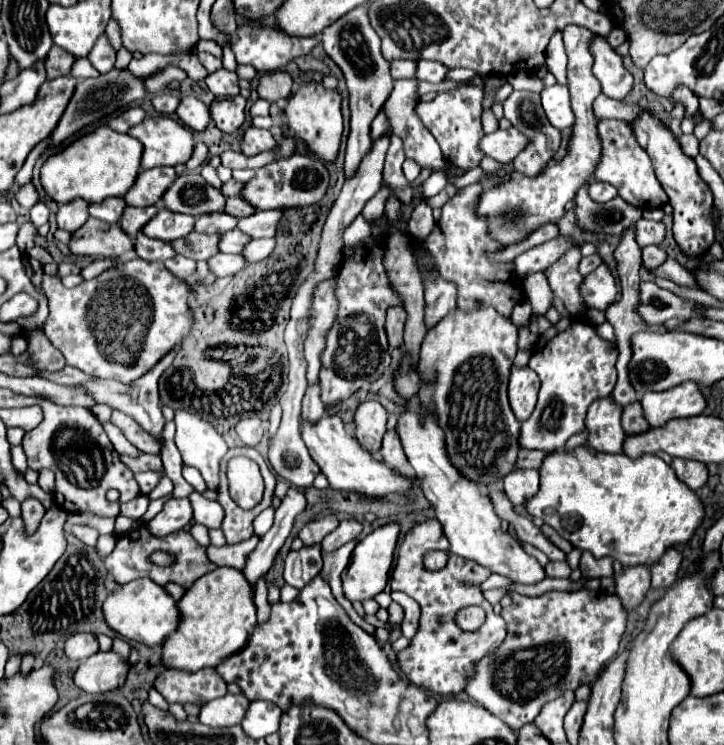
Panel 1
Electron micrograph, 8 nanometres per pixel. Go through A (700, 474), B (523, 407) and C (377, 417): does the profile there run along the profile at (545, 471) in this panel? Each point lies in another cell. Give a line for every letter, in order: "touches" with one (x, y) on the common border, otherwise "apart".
A: touches (681, 480)
B: apart
C: apart

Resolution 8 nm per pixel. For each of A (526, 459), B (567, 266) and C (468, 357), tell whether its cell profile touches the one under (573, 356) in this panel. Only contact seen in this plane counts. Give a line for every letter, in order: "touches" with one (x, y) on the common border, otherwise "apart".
A: touches (534, 449)
B: touches (576, 317)
C: touches (518, 436)

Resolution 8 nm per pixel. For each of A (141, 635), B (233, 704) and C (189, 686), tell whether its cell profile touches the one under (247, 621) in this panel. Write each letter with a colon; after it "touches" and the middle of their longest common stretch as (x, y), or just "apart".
A: touches (178, 626)
B: apart
C: touches (190, 670)

